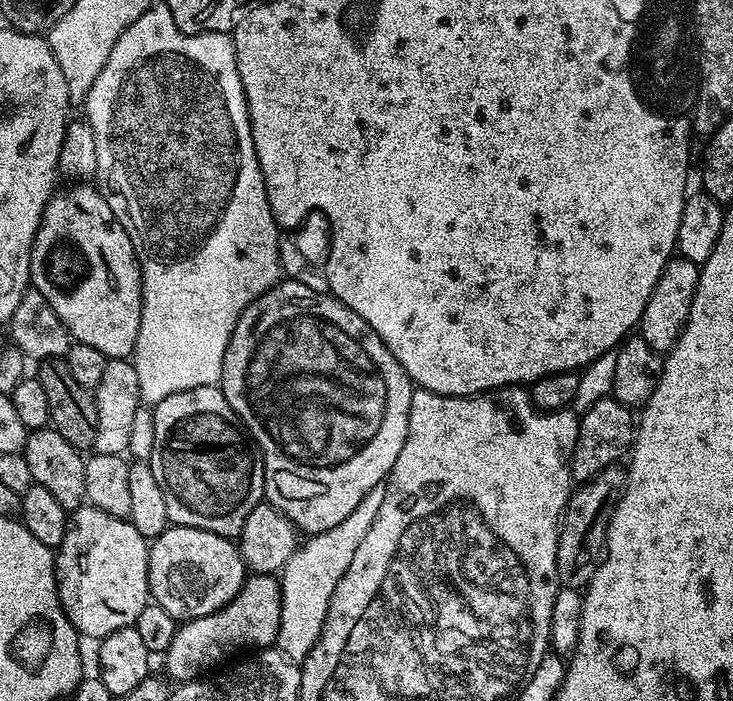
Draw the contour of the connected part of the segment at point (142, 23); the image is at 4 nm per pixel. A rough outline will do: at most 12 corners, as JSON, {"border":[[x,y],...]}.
{"border":[[153,3],[90,86],[141,401],[219,385],[282,232],[227,32]]}

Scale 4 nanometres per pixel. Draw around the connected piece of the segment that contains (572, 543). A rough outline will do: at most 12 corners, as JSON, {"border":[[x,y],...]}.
{"border":[[604,468],[573,491],[562,517],[556,578],[583,589],[626,483]]}

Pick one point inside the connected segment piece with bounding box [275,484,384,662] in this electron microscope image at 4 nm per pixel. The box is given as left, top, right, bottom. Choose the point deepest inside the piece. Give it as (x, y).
(307, 582)

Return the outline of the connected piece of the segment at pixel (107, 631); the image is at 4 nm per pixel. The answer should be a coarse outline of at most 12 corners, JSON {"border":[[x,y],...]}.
{"border":[[76,508],[55,549],[64,617],[93,642],[150,602],[149,541]]}

